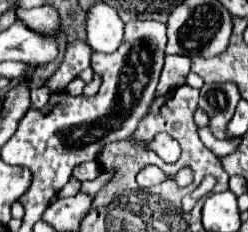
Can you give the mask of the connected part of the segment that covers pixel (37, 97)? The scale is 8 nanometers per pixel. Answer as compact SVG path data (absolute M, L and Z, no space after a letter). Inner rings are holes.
M45 86L32 89L30 92L31 107L33 109L43 108L50 96L51 92Z

